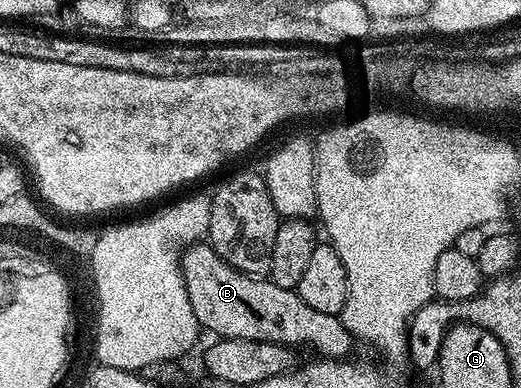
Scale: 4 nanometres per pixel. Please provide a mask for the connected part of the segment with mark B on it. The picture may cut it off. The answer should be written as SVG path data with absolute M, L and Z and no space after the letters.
M194 243L184 250L179 257L181 274L187 287L187 299L191 303L191 311L195 311L195 319L202 330L210 329L218 338L231 340L266 341L300 347L306 345L314 349L316 356L321 359L345 359L350 355L355 339L347 331L338 315L323 315L323 311L314 311L307 307L296 289L279 287L271 280L261 275L244 273L227 264L208 243Z

